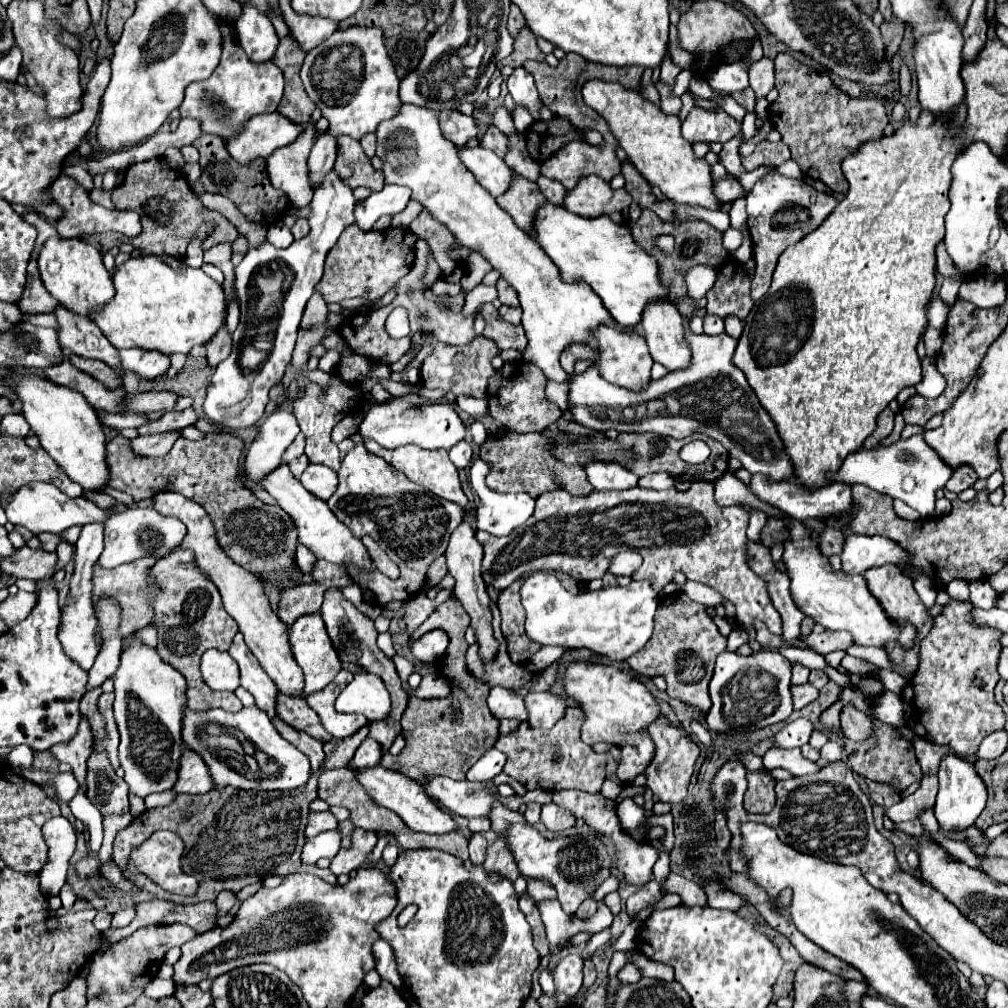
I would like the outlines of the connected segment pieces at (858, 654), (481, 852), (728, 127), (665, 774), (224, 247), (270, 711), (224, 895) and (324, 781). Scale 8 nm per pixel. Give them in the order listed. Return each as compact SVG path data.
M852 645L846 649L846 654L850 654L850 656L856 658L862 658L862 660L866 660L866 662L872 662L872 664L876 664L876 666L880 666L880 668L892 670L892 664L888 662L888 656L886 656L883 648Z
M472 834L470 836L470 860L476 864L484 862L486 856L486 838L482 834Z
M702 108L690 110L686 120L682 122L682 136L688 142L728 142L742 130L740 122L736 122L724 110L708 112Z
M660 718L656 720L656 724L652 724L650 728L650 736L656 744L656 756L652 760L652 764L646 768L646 778L648 778L648 788L654 792L654 796L660 802L668 802L668 804L678 804L686 798L686 788L690 782L690 776L694 772L694 764L698 760L698 744L682 730L682 728L674 728L668 718Z
M218 244L204 252L204 262L218 266L224 272L224 292L226 292L226 302L230 304L234 298L234 264L232 264L232 246L230 244Z
M242 634L234 636L234 642L232 642L228 654L238 662L242 686L256 698L256 706L260 710L264 710L272 720L278 718L278 712L276 712L278 688L276 688L276 684L272 684L272 678L268 678L266 672L260 668L258 660L252 656L248 646L244 644Z
M222 890L222 892L218 894L218 898L216 898L216 906L220 908L222 914L230 912L230 908L232 908L236 902L238 902L238 898L236 898L236 894L230 892L230 890Z
M340 768L340 770L328 770L328 772L320 772L320 790L318 790L318 798L326 800L330 806L344 806L350 810L350 820L354 826L364 828L364 830L372 830L372 832L386 832L396 836L400 848L404 850L414 850L414 848L436 848L436 850L444 850L448 854L454 854L462 860L468 860L468 842L462 834L444 834L444 836L432 836L432 834L422 834L422 832L414 832L408 826L404 826L402 818L394 812L390 812L388 808L376 804L374 800L370 800L370 796L366 794L366 790L362 788L362 784L356 780L356 776L352 772L348 772L348 768Z

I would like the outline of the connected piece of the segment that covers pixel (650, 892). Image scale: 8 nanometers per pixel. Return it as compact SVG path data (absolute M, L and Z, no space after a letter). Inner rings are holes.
M652 878L648 884L644 884L642 888L638 888L638 890L626 900L626 910L628 910L628 914L634 916L634 914L640 912L646 904L654 902L658 894L660 894L660 884Z

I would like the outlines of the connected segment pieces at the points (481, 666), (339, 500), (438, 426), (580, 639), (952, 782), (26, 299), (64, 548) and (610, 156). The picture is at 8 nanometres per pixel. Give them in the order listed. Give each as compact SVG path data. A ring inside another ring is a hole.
M494 600L490 604L492 604L490 606L490 610L492 610L492 632L494 632L494 638L500 644L500 648L496 652L496 660L484 662L482 656L480 656L480 652L478 652L480 646L478 646L478 642L474 642L468 648L466 666L468 666L468 670L476 678L486 680L490 686L502 686L502 688L518 690L518 688L522 688L524 684L528 684L532 680L532 672L526 670L526 668L522 668L522 666L516 666L510 660L510 656L506 652L506 638L500 632L500 612L498 612Z
M363 442L356 443L342 460L342 468L338 470L338 490L330 496L328 506L356 538L374 538L390 560L400 566L400 580L391 580L378 570L367 572L347 564L349 576L360 588L372 590L378 606L386 606L392 600L408 602L418 596L426 584L428 566L436 560L436 556L446 552L450 534L464 518L464 510L460 506L438 498L386 464L386 460L368 454Z
M390 398L384 404L372 404L368 414L364 416L360 436L366 440L374 440L384 448L398 448L406 444L416 444L428 450L450 450L454 444L466 438L466 426L450 404L408 404L402 398Z
M530 572L520 588L522 606L526 610L526 634L542 646L566 644L568 648L588 648L616 662L638 652L654 628L654 612L660 596L646 580L630 582L630 586L602 588L598 592L580 592L572 596L554 574Z
M950 754L942 760L938 778L940 778L940 792L936 796L934 810L936 810L940 828L946 832L962 832L962 830L974 826L976 818L980 816L980 812L986 806L986 786L982 782L982 778L976 774L974 766L968 764L966 760Z
M34 256L28 264L28 284L18 302L18 308L22 310L22 314L48 314L54 312L58 306L60 302L56 302L42 284L40 272L36 268L36 256Z
M62 540L60 546L58 546L58 550L56 550L56 554L58 554L58 566L56 568L64 568L68 564L68 560L72 558L72 552L74 552L74 548L68 542Z
M606 124L604 144L600 144L600 146L590 146L590 144L580 142L580 140L568 142L564 148L560 148L560 152L556 152L552 158L548 158L548 160L542 164L542 176L560 180L566 190L572 190L572 188L578 184L580 178L590 176L590 174L596 174L596 176L604 178L606 182L610 182L616 174L620 174L620 160L616 158L616 150L618 150L618 140L612 136L612 132L608 130L608 124Z

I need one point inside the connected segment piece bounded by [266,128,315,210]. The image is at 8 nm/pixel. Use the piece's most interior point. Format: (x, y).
(287, 169)

